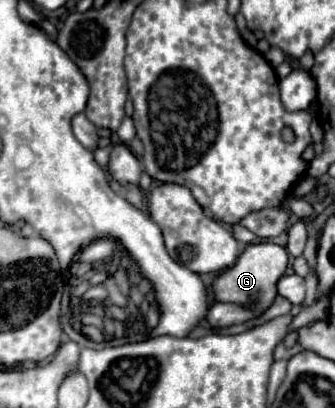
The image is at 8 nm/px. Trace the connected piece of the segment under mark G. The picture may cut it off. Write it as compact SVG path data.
M267 241L247 245L245 251L239 255L239 259L213 279L211 283L213 297L215 301L221 303L235 303L247 307L253 311L255 317L259 317L273 305L277 297L277 281L287 271L287 267L289 267L289 253L285 247Z

